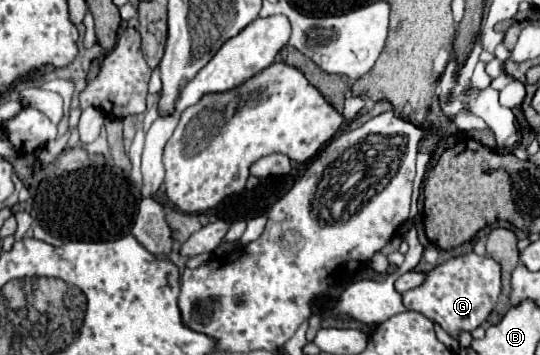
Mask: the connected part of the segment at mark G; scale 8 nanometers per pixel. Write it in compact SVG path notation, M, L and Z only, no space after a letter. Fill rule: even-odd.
M471 252L471 254L451 258L439 266L435 266L427 274L427 280L421 286L407 290L403 294L403 304L407 310L421 312L427 318L431 318L433 322L441 324L441 328L449 336L457 338L461 330L471 332L487 320L487 316L491 314L491 310L497 304L499 292L501 292L499 264L489 256L477 256Z

